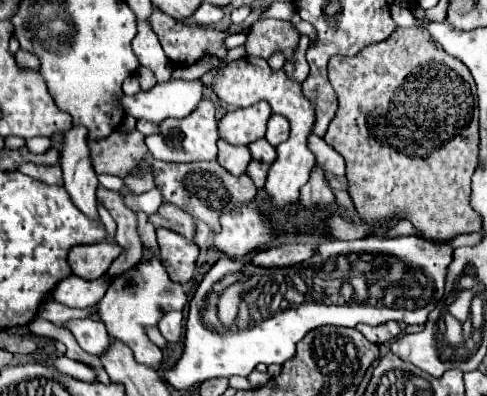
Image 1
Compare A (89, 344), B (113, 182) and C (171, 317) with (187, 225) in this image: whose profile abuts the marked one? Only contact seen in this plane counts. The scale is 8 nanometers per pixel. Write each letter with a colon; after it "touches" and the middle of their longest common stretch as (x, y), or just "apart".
A: apart
B: apart
C: apart

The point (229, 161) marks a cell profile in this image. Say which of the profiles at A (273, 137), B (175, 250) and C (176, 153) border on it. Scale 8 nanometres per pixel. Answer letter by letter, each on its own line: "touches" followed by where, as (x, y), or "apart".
A: apart
B: apart
C: touches (217, 147)

